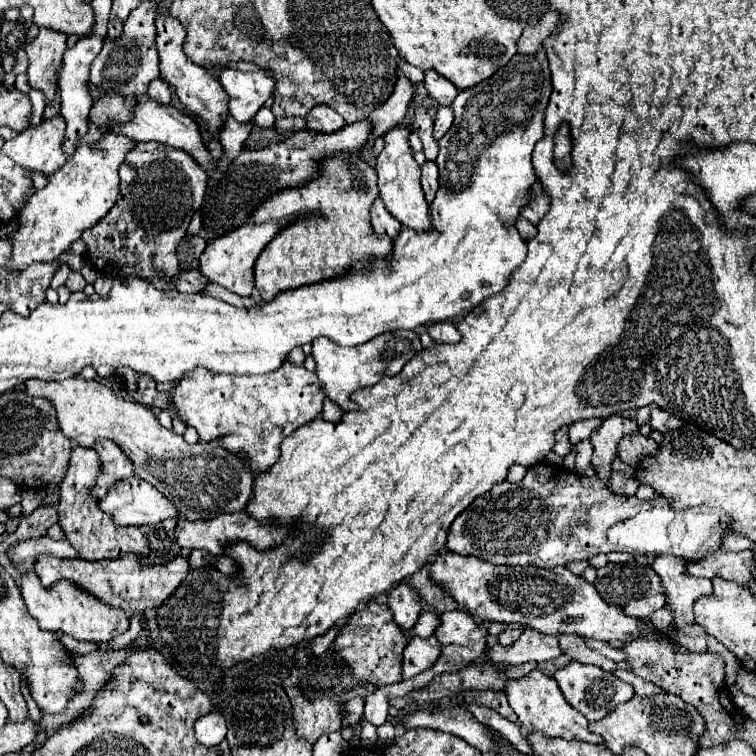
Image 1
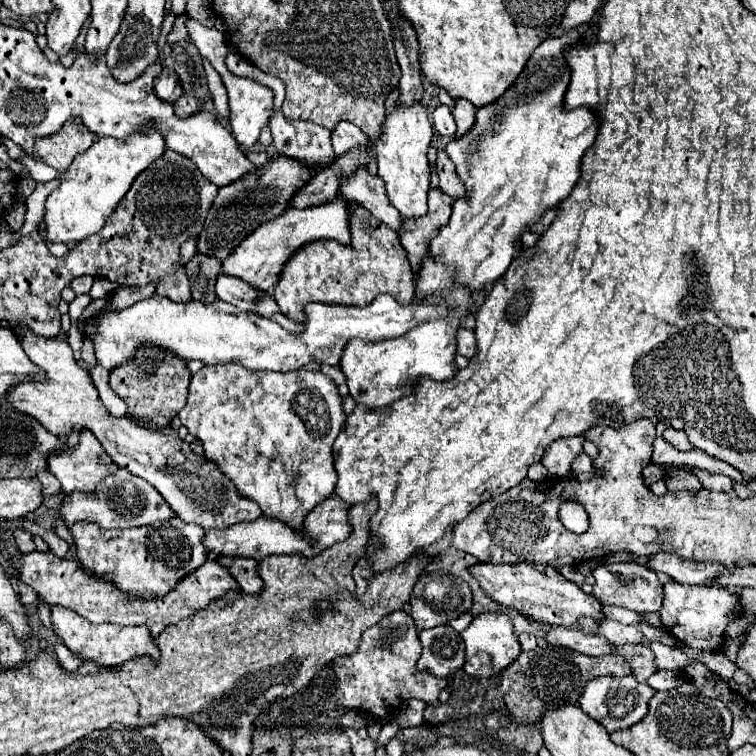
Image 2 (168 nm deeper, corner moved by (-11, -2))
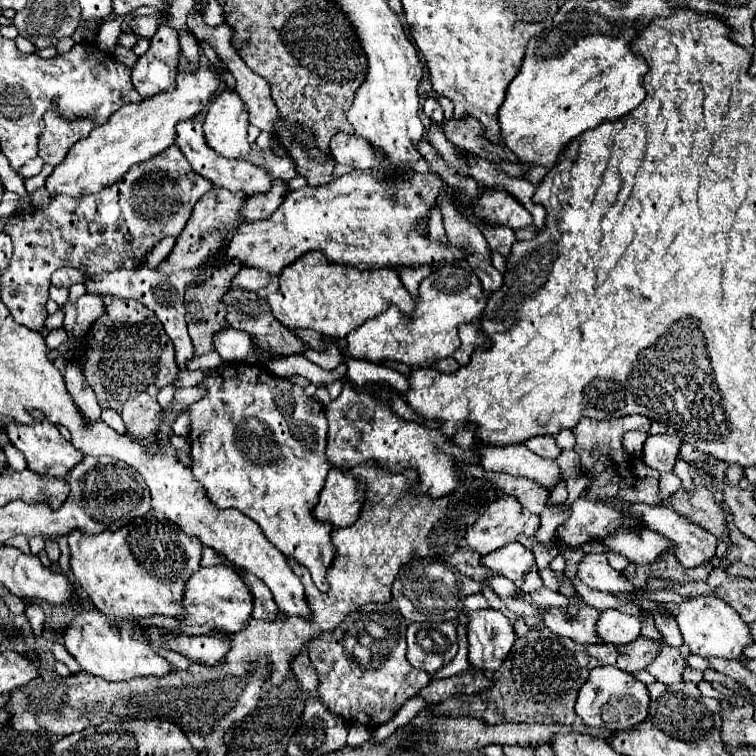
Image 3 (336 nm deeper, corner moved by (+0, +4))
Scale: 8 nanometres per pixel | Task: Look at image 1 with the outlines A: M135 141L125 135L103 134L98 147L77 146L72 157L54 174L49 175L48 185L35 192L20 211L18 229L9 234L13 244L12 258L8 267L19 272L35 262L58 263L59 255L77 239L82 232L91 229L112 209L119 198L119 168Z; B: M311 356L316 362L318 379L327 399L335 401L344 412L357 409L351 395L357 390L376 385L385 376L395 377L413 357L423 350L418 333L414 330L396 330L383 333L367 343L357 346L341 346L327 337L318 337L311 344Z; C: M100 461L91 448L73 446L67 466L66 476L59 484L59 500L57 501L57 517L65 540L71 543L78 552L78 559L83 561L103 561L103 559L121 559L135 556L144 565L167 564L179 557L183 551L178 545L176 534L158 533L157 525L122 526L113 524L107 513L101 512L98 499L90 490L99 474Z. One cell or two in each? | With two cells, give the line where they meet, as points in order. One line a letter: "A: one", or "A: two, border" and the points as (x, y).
A: one
B: one
C: one

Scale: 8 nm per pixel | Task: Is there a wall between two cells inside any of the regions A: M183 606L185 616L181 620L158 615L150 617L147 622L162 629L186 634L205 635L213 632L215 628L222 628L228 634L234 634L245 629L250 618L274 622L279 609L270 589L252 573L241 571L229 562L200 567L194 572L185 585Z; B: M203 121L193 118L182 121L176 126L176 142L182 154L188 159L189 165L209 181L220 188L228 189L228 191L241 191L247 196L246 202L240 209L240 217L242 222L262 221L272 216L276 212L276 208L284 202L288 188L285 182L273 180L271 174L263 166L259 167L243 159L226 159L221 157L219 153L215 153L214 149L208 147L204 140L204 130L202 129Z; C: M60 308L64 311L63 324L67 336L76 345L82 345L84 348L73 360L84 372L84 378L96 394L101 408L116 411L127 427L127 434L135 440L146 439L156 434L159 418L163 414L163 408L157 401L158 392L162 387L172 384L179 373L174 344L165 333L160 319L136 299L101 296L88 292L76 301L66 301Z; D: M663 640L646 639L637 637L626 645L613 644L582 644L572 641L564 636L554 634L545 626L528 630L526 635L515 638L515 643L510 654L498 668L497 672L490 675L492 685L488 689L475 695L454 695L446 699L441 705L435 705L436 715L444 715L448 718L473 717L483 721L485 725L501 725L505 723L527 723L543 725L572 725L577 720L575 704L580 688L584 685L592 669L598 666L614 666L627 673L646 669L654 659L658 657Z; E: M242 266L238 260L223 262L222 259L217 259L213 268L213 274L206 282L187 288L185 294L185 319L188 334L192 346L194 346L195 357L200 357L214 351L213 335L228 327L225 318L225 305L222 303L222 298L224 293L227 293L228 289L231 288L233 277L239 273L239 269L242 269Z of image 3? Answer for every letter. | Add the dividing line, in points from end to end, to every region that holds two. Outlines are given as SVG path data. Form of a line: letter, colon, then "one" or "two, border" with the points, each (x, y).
A: two, border (239, 570), (238, 572), (253, 596), (251, 617)
B: two, border (273, 180), (271, 186), (265, 192), (247, 197)
C: two, border (103, 296), (103, 311), (89, 326), (82, 339), (82, 344)
D: one
E: one

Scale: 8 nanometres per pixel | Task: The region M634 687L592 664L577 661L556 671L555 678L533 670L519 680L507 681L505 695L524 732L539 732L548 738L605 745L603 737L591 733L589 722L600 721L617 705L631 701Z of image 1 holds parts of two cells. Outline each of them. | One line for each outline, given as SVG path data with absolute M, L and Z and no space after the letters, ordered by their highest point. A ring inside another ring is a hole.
M577 661L568 663L555 673L555 681L564 694L564 697L574 709L580 711L588 722L600 721L615 711L617 705L631 701L635 695L634 687L615 677L613 673L604 671L592 664L583 664Z
M533 670L522 679L507 681L505 695L524 732L539 732L548 738L605 745L603 737L591 733L588 719L566 701L555 678L544 676L541 671Z

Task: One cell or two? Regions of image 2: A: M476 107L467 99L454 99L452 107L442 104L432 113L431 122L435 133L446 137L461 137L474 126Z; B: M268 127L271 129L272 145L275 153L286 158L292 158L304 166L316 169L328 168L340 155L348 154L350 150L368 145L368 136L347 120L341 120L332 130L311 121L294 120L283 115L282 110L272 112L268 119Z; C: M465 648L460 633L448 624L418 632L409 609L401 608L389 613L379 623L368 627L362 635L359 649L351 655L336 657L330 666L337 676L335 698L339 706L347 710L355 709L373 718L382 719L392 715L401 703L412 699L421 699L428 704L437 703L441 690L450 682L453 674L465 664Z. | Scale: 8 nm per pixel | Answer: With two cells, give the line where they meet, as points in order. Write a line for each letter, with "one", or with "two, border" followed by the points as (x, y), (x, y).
A: two, border (450, 107), (450, 113), (456, 127), (455, 136)
B: two, border (331, 130), (331, 146), (338, 155)
C: two, border (418, 632), (421, 653), (417, 660), (417, 668), (439, 677), (450, 679)

